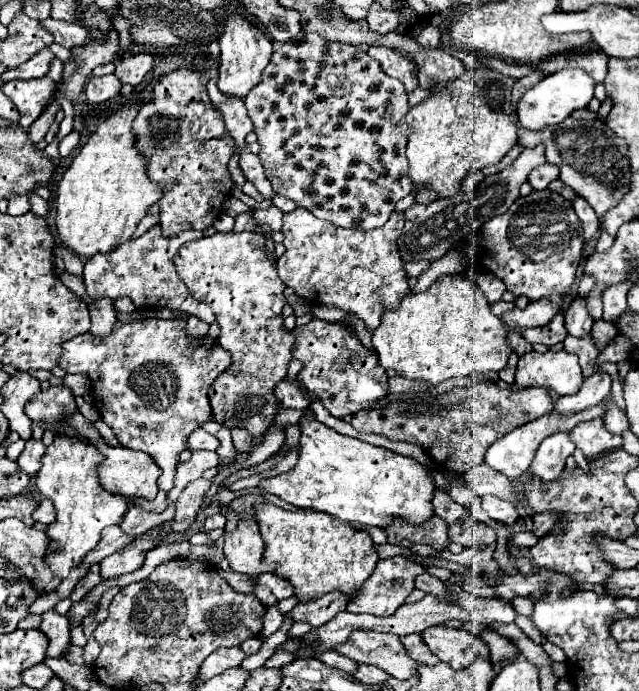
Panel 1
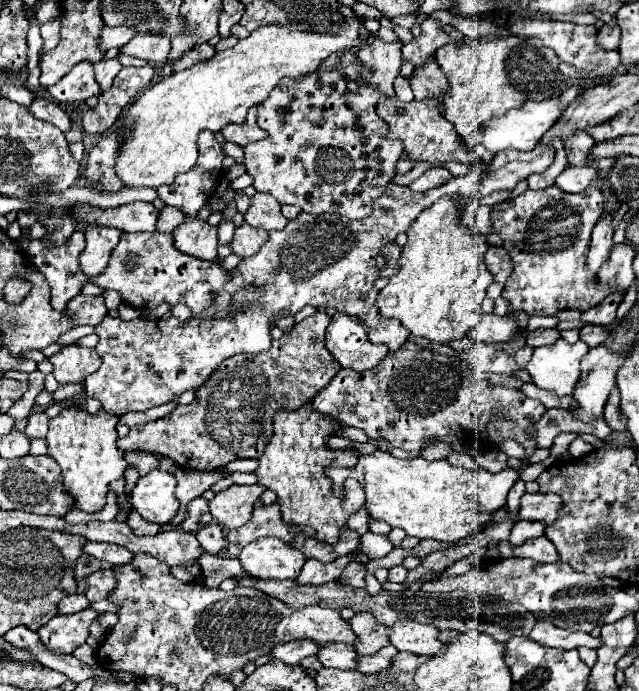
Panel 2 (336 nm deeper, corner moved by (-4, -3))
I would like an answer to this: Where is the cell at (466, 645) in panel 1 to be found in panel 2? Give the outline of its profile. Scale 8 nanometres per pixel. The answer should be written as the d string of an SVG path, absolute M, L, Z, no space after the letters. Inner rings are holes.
M411 620L393 624L391 644L401 652L419 656L437 656L445 652L445 644L437 638L439 630L427 624L415 624Z

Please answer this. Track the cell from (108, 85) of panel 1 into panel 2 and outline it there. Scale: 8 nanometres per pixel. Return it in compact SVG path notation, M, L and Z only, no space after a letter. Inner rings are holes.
M115 58L113 60L101 60L95 64L95 80L103 92L107 92L111 88L111 84L113 84L113 80L121 68L123 66Z

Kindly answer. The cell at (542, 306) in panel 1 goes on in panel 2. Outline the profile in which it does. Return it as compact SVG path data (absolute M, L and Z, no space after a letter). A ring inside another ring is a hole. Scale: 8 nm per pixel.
M483 314L481 322L469 332L469 336L475 342L485 342L485 344L495 344L495 342L505 342L513 334L517 334L521 328L515 318L509 316L495 316L495 314Z

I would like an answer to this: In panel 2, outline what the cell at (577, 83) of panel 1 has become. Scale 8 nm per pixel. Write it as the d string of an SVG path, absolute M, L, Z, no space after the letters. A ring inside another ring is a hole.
M549 96L547 100L527 100L527 104L519 110L511 110L507 112L505 116L501 118L495 118L495 120L489 120L483 128L483 146L491 152L491 154L497 154L497 152L503 152L507 148L511 150L531 150L539 140L541 136L553 126L557 124L557 120L561 118L563 114L563 108L561 108L561 96Z

